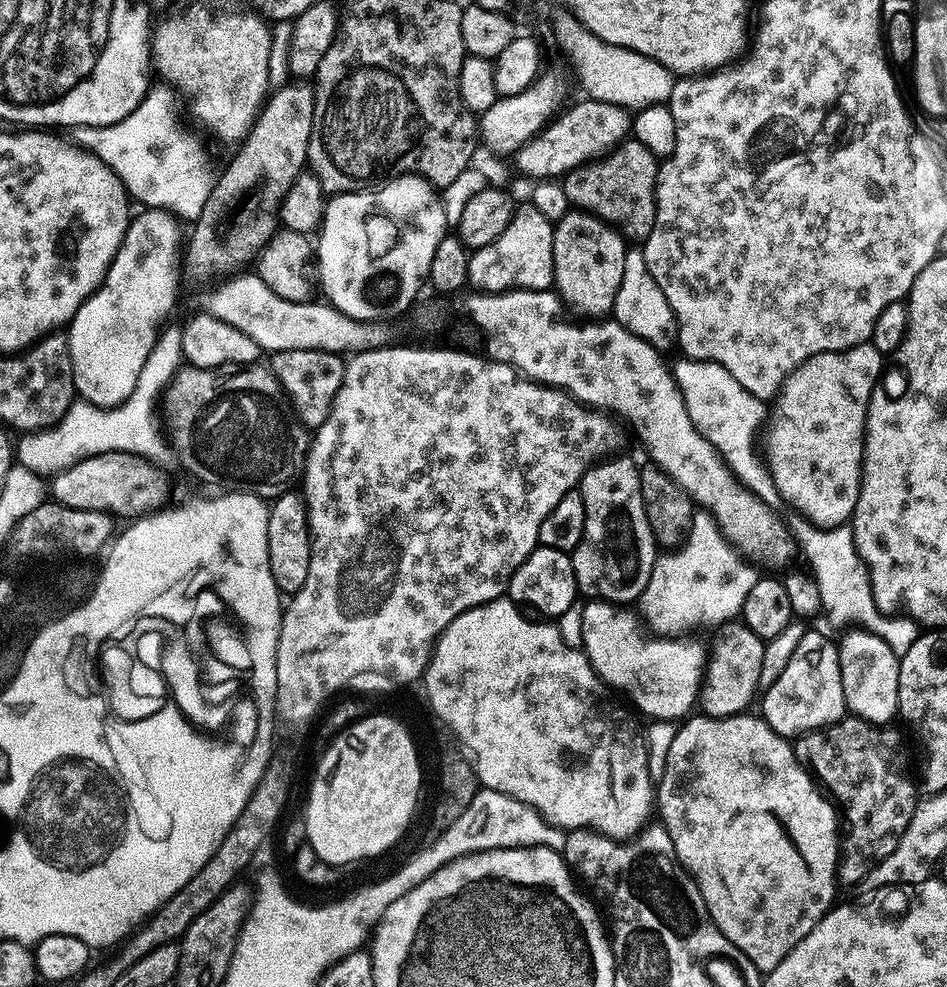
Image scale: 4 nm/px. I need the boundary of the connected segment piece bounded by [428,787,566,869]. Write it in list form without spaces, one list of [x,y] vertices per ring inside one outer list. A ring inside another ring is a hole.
[[[481,787],[457,820],[435,838],[428,851],[429,867],[441,868],[467,853],[485,852],[494,848],[549,848],[563,853],[565,846],[565,829],[543,820],[526,802],[518,802],[518,798],[507,796],[505,792]]]

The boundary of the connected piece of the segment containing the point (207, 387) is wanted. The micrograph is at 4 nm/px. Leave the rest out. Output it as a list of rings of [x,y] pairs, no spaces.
[[[263,363],[238,364],[222,368],[181,366],[162,392],[166,439],[175,459],[192,476],[208,484],[228,484],[229,489],[253,492],[261,498],[287,493],[302,476],[310,443],[309,429],[292,411],[291,403],[271,367]]]

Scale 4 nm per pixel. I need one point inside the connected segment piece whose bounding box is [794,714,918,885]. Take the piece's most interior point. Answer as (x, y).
(860, 765)

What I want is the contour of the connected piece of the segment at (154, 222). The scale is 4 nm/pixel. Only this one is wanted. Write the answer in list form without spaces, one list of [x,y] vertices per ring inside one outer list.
[[[145,207],[141,212],[141,216],[131,217],[126,238],[100,289],[89,300],[82,302],[70,325],[72,359],[76,362],[84,360],[83,399],[99,408],[121,404],[134,390],[138,374],[142,366],[146,366],[146,358],[150,358],[150,350],[156,345],[157,335],[165,323],[163,320],[171,314],[176,295],[180,292],[182,245],[186,240],[185,233],[180,233],[181,221],[166,208]]]

